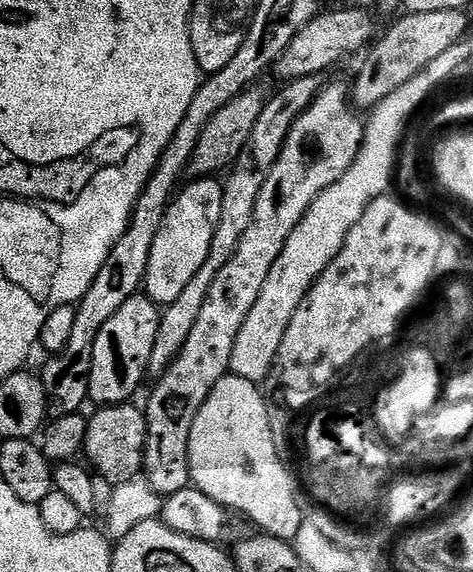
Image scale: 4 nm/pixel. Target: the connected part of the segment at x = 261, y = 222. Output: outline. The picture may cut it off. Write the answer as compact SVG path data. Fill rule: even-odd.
M329 82L312 100L312 104L292 124L260 196L256 196L256 208L252 212L252 224L240 236L232 260L216 272L212 288L208 288L208 300L200 308L200 316L192 327L182 351L173 364L157 379L154 391L150 394L150 403L144 406L146 416L146 451L142 457L142 474L147 485L155 493L165 496L180 492L191 485L190 476L190 433L192 424L198 415L198 409L208 400L210 391L221 378L227 377L232 360L232 348L252 304L272 272L272 264L284 252L288 236L300 224L308 208L356 160L362 147L364 122L359 111L352 105L352 94L342 82Z

